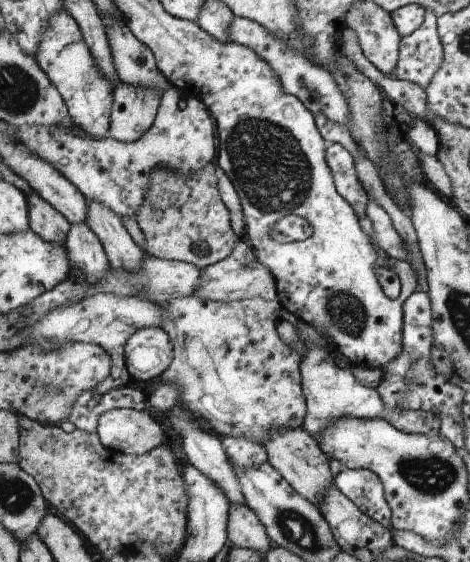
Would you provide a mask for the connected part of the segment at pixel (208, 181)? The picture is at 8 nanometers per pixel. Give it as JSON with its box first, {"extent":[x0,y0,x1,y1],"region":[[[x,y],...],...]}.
{"extent":[135,162,238,270],"region":[[[210,162],[190,175],[170,169],[154,170],[150,176],[150,190],[145,194],[142,208],[135,216],[135,224],[145,236],[149,255],[196,265],[200,270],[220,262],[235,250],[238,236],[230,226],[230,211],[222,202],[217,187],[218,175]]]}

